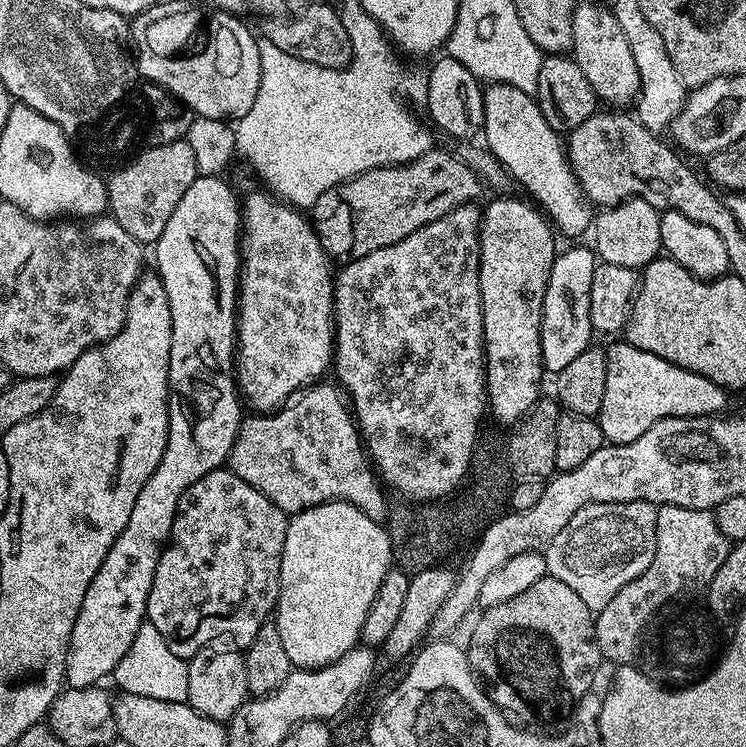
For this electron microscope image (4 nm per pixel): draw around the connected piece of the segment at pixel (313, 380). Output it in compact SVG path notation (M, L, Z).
M256 192L253 196L246 197L245 200L243 197L240 270L238 273L238 323L236 325L236 339L238 341L238 392L247 403L249 400L256 407L253 409L279 409L289 398L295 397L301 390L315 385L323 377L320 375L327 368L329 371L330 365L334 360L334 272L328 269L328 264L330 265L329 257L320 244L319 238L316 237L316 229L312 227L305 217L303 220L294 209L287 208L286 205L279 204L276 200L271 200L264 192Z

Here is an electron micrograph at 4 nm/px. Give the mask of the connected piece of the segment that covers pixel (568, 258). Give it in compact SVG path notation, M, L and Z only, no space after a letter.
M591 247L568 248L557 255L552 263L550 278L544 295L540 341L544 367L549 373L560 372L569 362L574 362L582 350L593 343L594 333L590 322L590 282L598 257Z

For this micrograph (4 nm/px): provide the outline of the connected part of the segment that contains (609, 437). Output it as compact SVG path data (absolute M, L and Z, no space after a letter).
M621 342L607 345L606 355L606 394L602 394L598 423L607 443L634 442L634 438L642 438L642 434L646 434L646 430L662 418L715 416L727 409L724 407L728 404L729 393L725 389L710 382L710 378L702 378L702 374L694 374L682 366L674 366L674 362L666 362L666 358L658 358L658 354L650 354L646 350L638 350L638 346Z

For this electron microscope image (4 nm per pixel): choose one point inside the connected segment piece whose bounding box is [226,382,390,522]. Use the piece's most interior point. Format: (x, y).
(312, 452)

